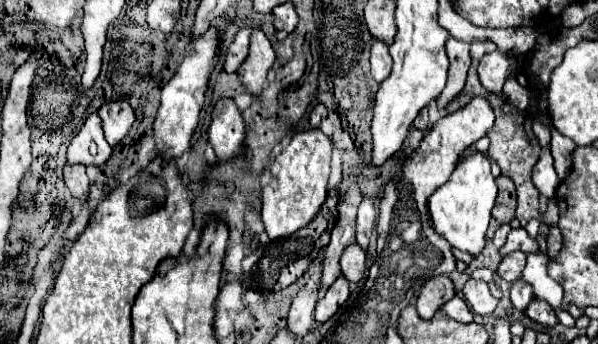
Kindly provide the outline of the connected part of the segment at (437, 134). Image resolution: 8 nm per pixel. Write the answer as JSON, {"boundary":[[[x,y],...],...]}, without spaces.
{"boundary":[[[476,96],[470,104],[466,104],[464,108],[446,114],[444,118],[440,118],[422,138],[420,148],[416,152],[412,152],[412,156],[406,160],[406,164],[402,166],[402,178],[408,180],[412,184],[412,198],[416,202],[416,210],[420,212],[420,220],[422,220],[422,228],[424,228],[424,236],[428,238],[428,242],[442,254],[442,262],[436,264],[436,276],[438,274],[450,274],[456,268],[456,258],[450,252],[450,244],[446,244],[446,240],[442,240],[442,236],[438,236],[434,232],[434,226],[430,224],[430,214],[428,214],[428,196],[434,194],[436,188],[440,188],[450,174],[454,172],[454,166],[458,162],[458,158],[482,136],[486,136],[486,132],[494,126],[494,110],[490,108],[490,102],[486,102],[486,98]]]}

